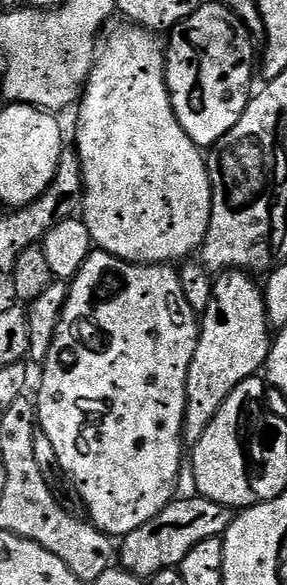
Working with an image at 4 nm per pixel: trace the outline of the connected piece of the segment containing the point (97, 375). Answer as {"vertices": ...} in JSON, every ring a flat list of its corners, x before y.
{"vertices":[[92,251,84,265,72,278,66,294,66,305,62,309,62,317,54,331,52,345,46,356,46,362,40,366,42,382,38,385,36,396,36,421,40,431,48,435,52,447,56,447,56,455,60,459,60,467,66,472,66,479,74,487,75,493,82,500,89,520,100,532,108,533,115,539,121,539,136,531,136,527,144,527,148,519,156,519,164,507,175,500,174,484,178,481,178,472,184,469,182,449,184,438,182,424,184,423,184,407,186,406,186,384,188,383,188,367,192,363,192,355,196,351,199,318,188,307,188,299,184,299,184,291,180,287,178,269,173,264,164,265,134,265,130,261,122,261,110,253]]}

